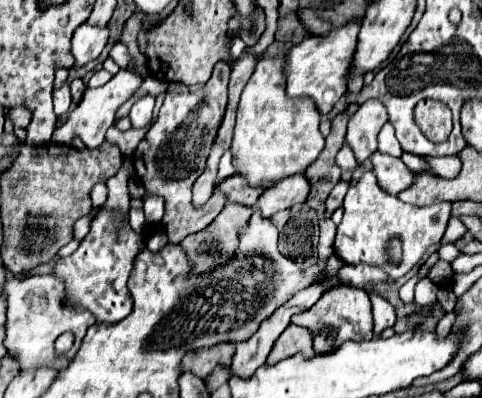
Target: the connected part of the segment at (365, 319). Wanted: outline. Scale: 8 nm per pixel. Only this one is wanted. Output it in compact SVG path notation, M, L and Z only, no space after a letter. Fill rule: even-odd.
M338 285L338 287L330 287L328 291L324 291L324 295L320 297L320 301L294 315L292 323L302 325L302 327L310 327L316 335L314 335L314 349L316 353L326 353L336 349L342 341L364 341L372 337L372 303L370 303L370 295L364 289L352 287L352 285Z

